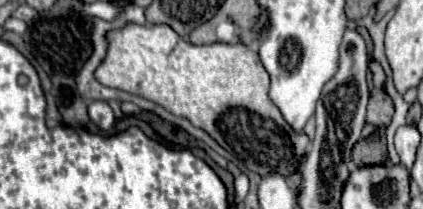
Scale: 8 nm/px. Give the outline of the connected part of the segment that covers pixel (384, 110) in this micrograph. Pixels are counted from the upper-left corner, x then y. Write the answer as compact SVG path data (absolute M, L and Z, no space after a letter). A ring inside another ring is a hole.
M370 60L368 68L372 70L372 94L370 94L370 102L368 102L368 116L366 122L374 124L376 128L388 128L392 114L394 114L394 104L392 98L388 96L388 92L384 90L386 84L386 74L380 66L380 62Z

